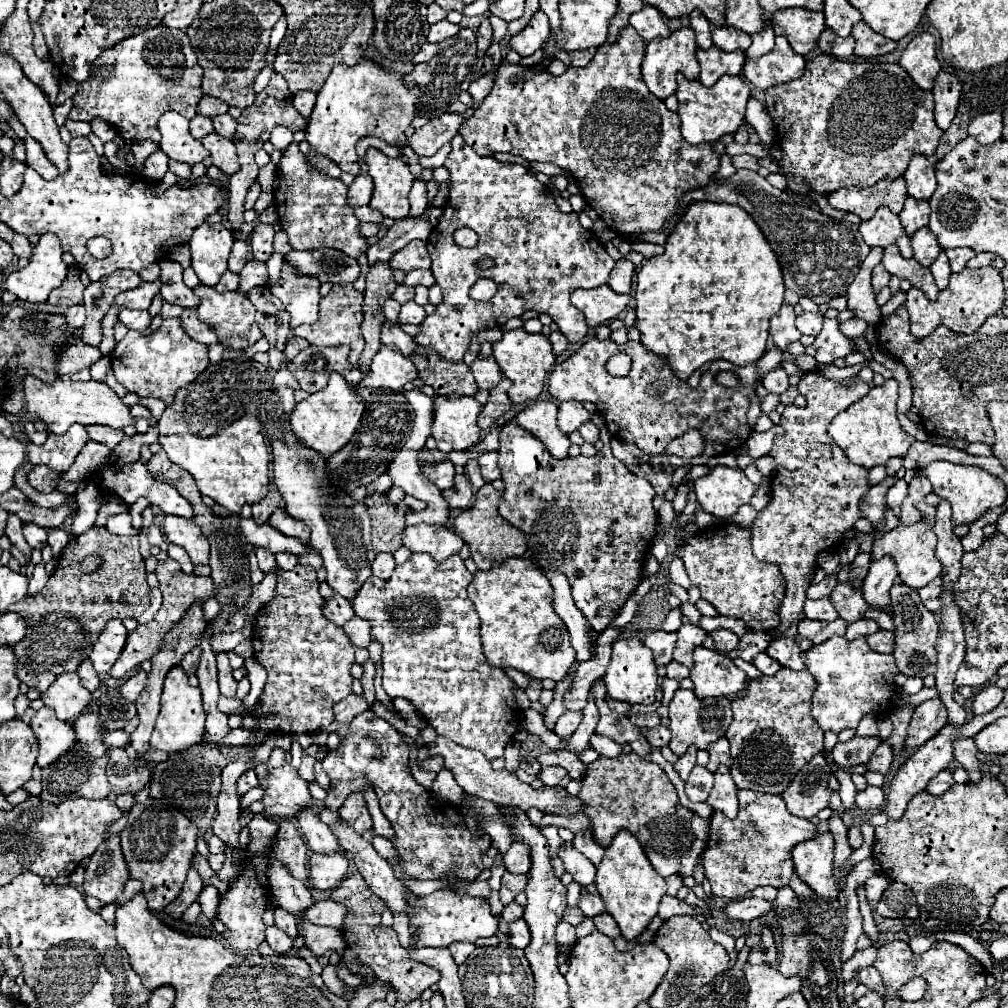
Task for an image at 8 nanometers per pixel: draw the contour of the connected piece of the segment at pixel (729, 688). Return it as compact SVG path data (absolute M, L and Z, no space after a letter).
M699 645L693 651L693 659L695 667L691 669L691 681L695 683L693 691L697 697L721 697L745 689L747 675L735 667L733 659L727 655Z

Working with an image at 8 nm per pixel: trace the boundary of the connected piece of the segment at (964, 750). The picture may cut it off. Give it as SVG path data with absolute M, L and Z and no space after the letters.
M961 739L955 745L955 759L959 761L961 767L965 767L965 771L969 773L969 783L975 785L981 781L983 771L981 771L981 761L977 759L977 747L973 743L973 739Z

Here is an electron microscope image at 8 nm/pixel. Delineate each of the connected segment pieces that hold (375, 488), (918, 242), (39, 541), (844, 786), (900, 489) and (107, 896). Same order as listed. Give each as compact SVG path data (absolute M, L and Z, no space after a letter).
M385 473L381 477L377 477L371 485L369 485L369 495L371 493L387 493L393 487L393 483L389 481L389 477L385 477Z
M929 227L919 229L919 231L911 237L911 245L913 245L913 257L915 257L921 265L925 265L925 267L929 267L929 265L935 261L935 257L943 251L941 245L939 245L939 241L937 241L937 237L929 231Z
M23 523L23 535L33 549L41 549L43 545L47 545L47 529L35 523Z
M835 767L835 777L839 779L841 787L839 787L839 797L843 801L843 807L855 807L855 795L857 795L857 789L851 781L851 775L845 773L841 767Z
M899 479L889 491L887 491L887 507L899 517L901 515L901 503L907 499L907 483Z
M119 835L103 841L91 855L89 867L85 871L83 893L97 897L103 905L117 903L123 895L123 885L129 879L127 863L123 861Z

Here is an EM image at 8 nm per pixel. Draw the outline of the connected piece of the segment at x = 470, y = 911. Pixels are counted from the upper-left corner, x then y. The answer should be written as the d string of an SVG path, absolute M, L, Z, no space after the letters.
M445 887L431 895L417 897L417 917L413 917L413 925L421 929L417 945L449 947L455 941L475 943L479 937L491 937L497 933L499 923L491 913L489 903L483 897L471 897L467 893L461 895L453 887Z

